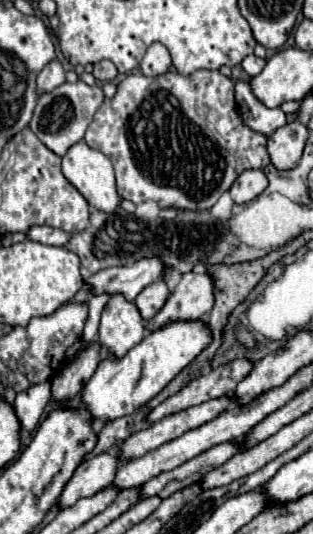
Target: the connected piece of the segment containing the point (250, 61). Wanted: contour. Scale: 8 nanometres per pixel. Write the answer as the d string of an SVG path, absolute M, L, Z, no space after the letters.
M250 54L250 56L246 56L244 60L242 60L242 68L250 74L250 76L256 76L262 68L264 68L264 64L266 64L266 60L262 60L262 58L258 58L258 56L254 56L254 54Z

